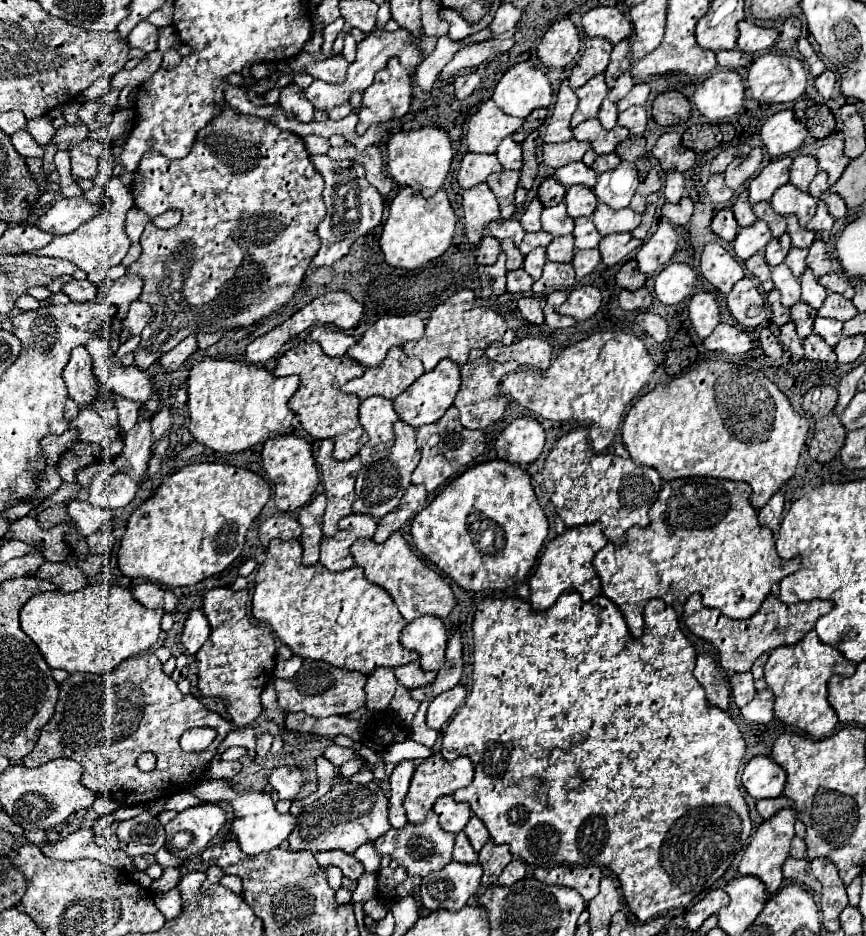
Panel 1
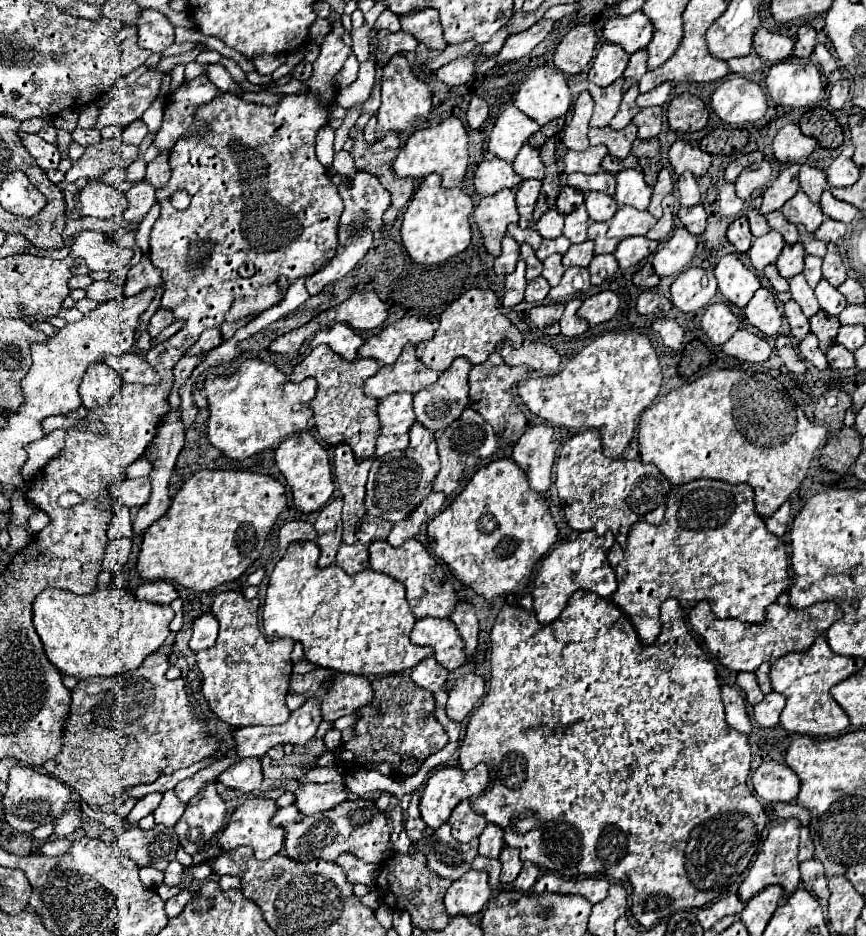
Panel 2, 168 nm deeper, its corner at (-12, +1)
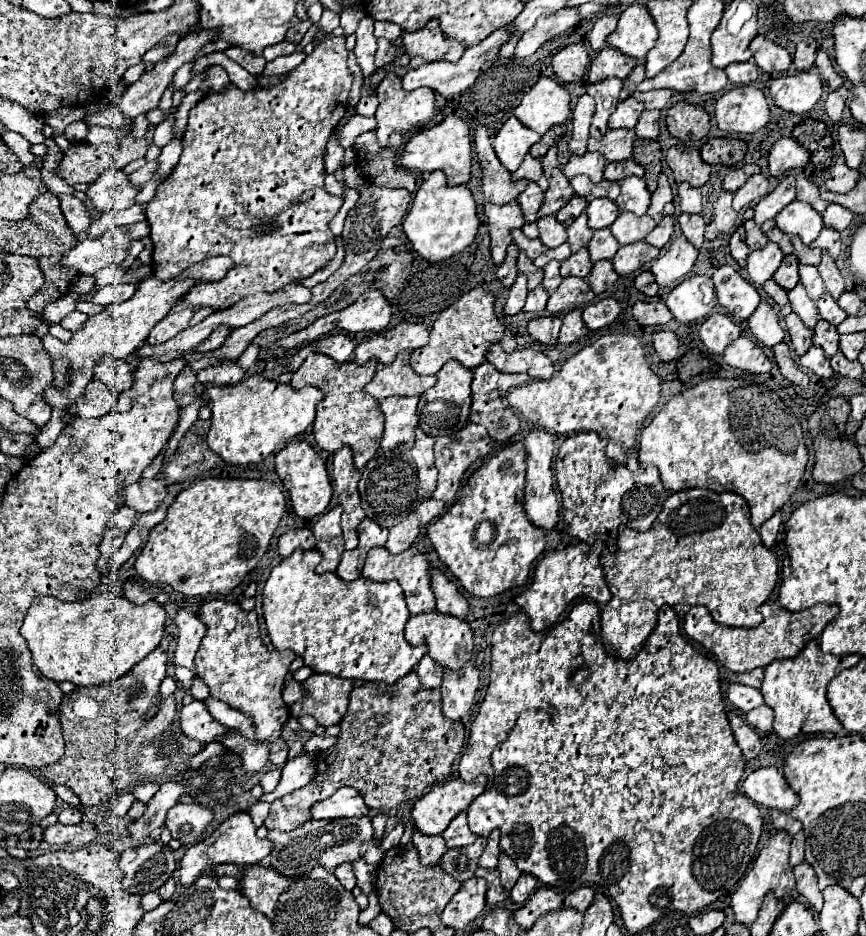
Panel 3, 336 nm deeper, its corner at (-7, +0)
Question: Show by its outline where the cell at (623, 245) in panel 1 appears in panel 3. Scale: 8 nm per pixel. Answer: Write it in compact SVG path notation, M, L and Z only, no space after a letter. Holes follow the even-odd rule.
M633 242L627 246L621 246L613 258L613 266L617 274L631 274L639 268L643 268L647 262L653 262L659 256L659 248L647 244L647 242Z

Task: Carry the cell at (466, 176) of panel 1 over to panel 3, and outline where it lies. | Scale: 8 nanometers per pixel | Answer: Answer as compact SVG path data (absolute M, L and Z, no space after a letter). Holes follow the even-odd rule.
M473 120L473 140L477 158L481 164L481 192L487 202L491 204L507 204L523 192L527 186L527 180L513 180L511 172L499 162L499 158L493 152L489 132L485 126L479 124L479 120Z

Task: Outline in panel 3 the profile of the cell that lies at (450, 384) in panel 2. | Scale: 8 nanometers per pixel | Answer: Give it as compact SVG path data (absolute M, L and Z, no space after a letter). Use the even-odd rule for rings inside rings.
M449 360L443 364L443 368L437 372L437 384L433 388L429 388L427 392L423 392L419 398L417 416L419 416L419 426L425 434L429 434L429 436L451 434L469 422L469 406L471 406L469 384L471 384L469 368L461 366L455 360Z

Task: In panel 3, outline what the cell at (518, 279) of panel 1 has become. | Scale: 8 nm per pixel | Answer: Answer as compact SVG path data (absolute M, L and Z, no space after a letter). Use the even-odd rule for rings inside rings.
M537 286L527 294L527 302L525 302L523 310L525 312L543 312L545 304L547 304L547 298L549 298L549 294L545 292L545 288Z

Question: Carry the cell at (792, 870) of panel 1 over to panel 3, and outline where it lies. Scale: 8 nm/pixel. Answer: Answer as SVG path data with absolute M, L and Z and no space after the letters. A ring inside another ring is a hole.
M803 862L803 864L795 866L793 872L795 872L795 880L797 880L797 890L799 890L799 894L803 894L803 896L809 900L809 904L819 912L819 910L823 908L823 894L821 894L821 890L817 888L815 870L813 870L807 862Z

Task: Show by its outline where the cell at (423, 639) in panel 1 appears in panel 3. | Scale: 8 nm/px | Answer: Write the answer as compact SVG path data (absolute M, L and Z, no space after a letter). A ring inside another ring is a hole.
M429 612L429 614L419 614L411 616L405 624L405 640L411 646L425 644L429 648L429 656L443 668L459 670L463 664L469 662L473 654L473 634L471 626L465 620L459 620L455 616L439 614L439 612Z

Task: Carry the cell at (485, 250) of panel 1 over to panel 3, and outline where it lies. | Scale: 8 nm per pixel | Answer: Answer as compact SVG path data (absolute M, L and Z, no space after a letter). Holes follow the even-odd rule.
M511 244L507 248L507 256L505 256L503 264L497 268L497 278L503 286L511 286L517 276L517 252L519 252L519 248L515 244Z

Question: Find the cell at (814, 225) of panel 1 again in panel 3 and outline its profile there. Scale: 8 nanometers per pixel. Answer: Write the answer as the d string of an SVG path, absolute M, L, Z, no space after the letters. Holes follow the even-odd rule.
M825 226L821 230L821 234L811 242L811 246L813 248L821 248L821 250L829 250L835 242L839 242L839 232L833 230L833 228L829 228L829 226Z

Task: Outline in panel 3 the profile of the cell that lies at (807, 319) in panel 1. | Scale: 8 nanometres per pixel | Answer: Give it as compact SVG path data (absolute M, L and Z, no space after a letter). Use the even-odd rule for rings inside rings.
M819 320L813 330L813 344L821 346L827 358L837 354L839 352L839 334L837 334L835 326L829 324L827 320Z

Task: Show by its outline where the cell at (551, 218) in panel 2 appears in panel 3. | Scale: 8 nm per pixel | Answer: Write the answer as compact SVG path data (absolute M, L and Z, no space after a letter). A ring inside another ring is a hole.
M543 216L543 218L539 218L537 226L539 226L539 240L547 248L555 248L555 246L559 246L559 244L563 244L567 240L565 226L561 222L557 222L555 216Z

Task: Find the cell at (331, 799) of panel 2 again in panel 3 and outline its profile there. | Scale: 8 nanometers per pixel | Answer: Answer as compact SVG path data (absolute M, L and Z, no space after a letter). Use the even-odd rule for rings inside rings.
M343 786L333 796L319 800L311 806L311 818L341 818L341 816L367 816L369 808L365 806L361 794L355 788Z

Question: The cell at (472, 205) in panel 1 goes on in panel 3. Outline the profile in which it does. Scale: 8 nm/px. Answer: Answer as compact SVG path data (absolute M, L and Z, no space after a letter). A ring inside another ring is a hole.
M515 200L495 206L495 204L485 204L483 214L487 218L489 226L489 236L491 236L491 256L495 264L501 264L505 258L505 250L511 244L511 228L521 228L525 224L521 208Z

